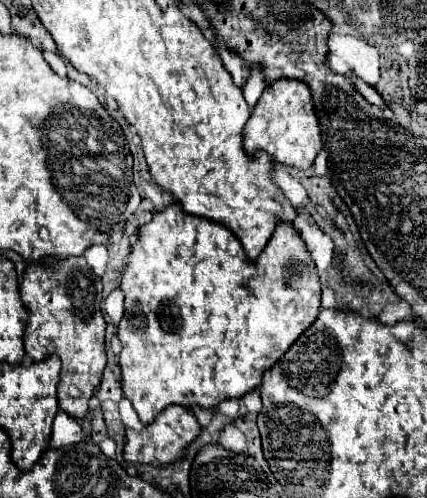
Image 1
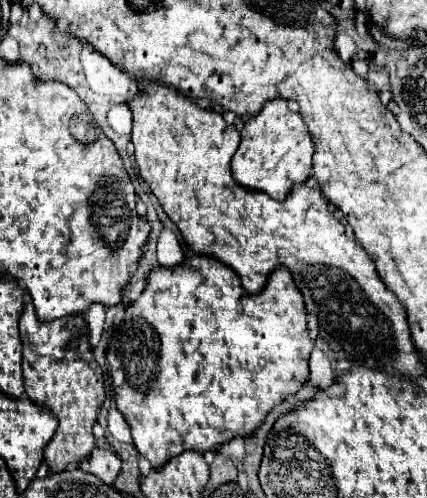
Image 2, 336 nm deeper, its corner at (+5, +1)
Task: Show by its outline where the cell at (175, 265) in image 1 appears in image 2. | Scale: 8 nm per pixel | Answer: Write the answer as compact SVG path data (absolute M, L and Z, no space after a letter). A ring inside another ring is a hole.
M192 256L180 266L174 266L174 268L160 266L158 270L154 270L148 276L148 286L146 286L144 294L126 308L124 322L114 328L114 334L110 340L110 350L106 350L106 362L108 362L112 384L114 384L114 404L132 430L132 440L134 440L136 450L144 458L148 458L152 468L156 470L156 468L162 468L170 458L174 458L186 450L196 450L200 454L204 454L208 450L216 452L222 444L230 442L234 436L246 438L246 436L254 434L262 426L266 414L274 406L284 402L288 396L294 396L308 380L308 374L310 374L308 358L310 358L310 350L312 350L314 342L308 336L306 322L308 320L306 320L304 300L302 300L300 290L294 284L288 268L276 268L268 278L268 286L260 294L248 294L242 288L236 272L232 272L228 266L224 266L216 258L208 258L208 256Z

